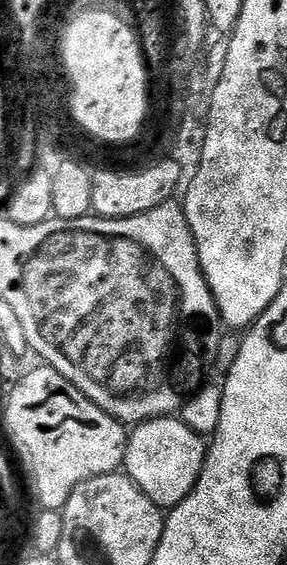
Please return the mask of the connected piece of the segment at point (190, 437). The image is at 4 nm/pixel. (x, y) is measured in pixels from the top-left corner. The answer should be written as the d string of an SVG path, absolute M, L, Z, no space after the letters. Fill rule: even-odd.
M178 416L143 421L130 430L123 460L128 477L164 511L176 509L197 483L207 458L208 442Z

